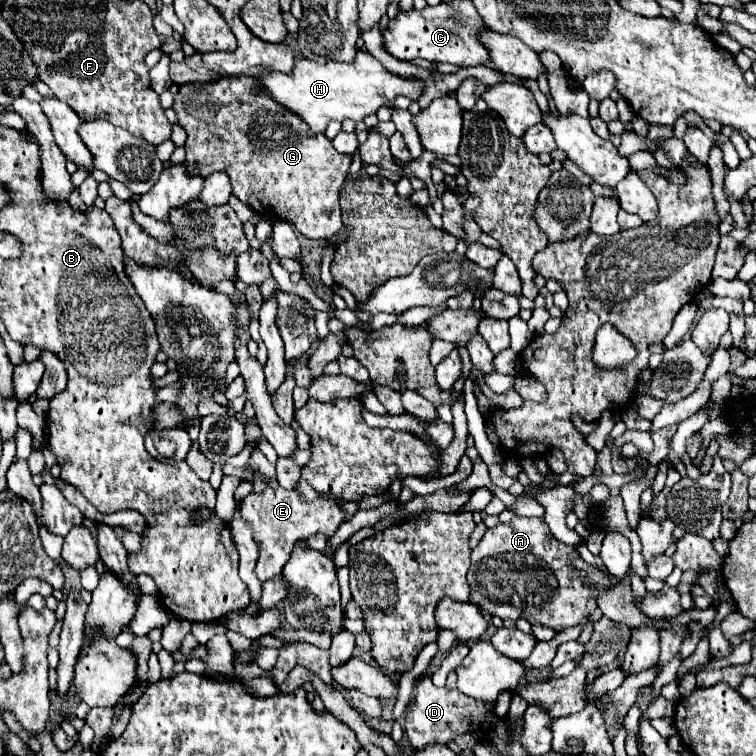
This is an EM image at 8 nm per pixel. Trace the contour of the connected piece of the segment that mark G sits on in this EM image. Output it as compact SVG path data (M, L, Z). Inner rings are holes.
M229 77L217 79L213 83L189 83L189 87L181 87L175 95L173 111L177 113L179 125L187 131L187 167L193 175L207 177L215 171L225 171L233 185L233 195L237 195L245 205L257 211L265 219L283 219L297 227L301 235L307 239L329 239L333 233L341 229L341 207L339 207L339 191L347 177L349 165L353 161L351 155L341 155L335 151L331 139L325 133L309 131L307 123L293 115L293 111L285 111L275 99L269 99L261 87L257 87L257 79L249 77Z

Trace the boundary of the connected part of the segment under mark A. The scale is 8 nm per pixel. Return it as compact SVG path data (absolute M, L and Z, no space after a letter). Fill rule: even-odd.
M515 517L509 523L499 523L497 527L487 529L471 553L469 599L481 613L511 621L527 619L531 625L543 625L553 631L563 631L565 627L583 623L597 609L597 597L619 585L621 579L609 577L607 571L585 563L575 547L557 541L543 517Z

